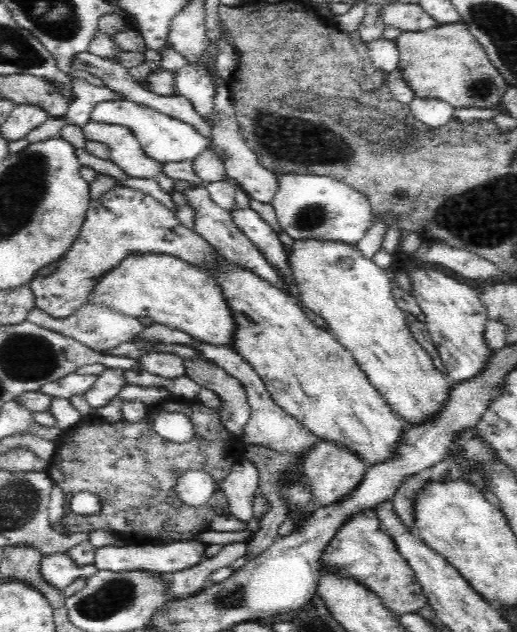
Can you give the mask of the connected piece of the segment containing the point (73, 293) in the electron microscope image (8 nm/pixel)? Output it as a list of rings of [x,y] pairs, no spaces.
[[[117,186],[103,193],[97,200],[89,202],[89,212],[80,237],[72,249],[60,261],[55,262],[57,270],[51,275],[37,277],[29,286],[34,294],[36,307],[52,314],[55,318],[65,318],[82,306],[88,305],[93,296],[93,290],[103,280],[104,275],[116,269],[125,258],[145,256],[145,254],[165,254],[195,266],[214,270],[217,274],[224,266],[222,256],[199,233],[186,228],[179,223],[175,213],[152,196],[143,192],[131,190],[126,186]]]

